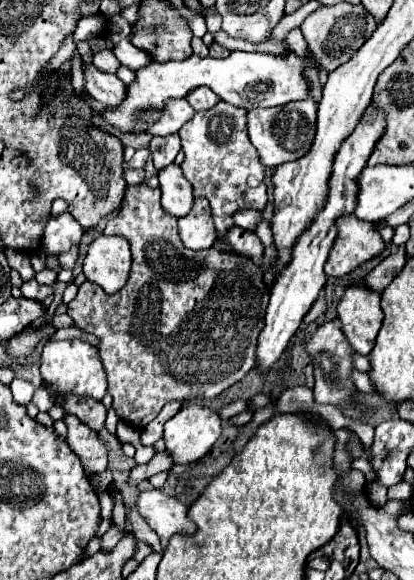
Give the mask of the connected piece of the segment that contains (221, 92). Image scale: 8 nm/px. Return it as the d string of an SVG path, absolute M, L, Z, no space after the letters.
M286 47L286 55L270 55L270 53L248 53L248 51L232 51L224 59L214 57L198 57L190 55L184 61L170 61L146 67L146 71L136 71L136 81L128 85L126 103L118 109L104 109L104 119L116 125L120 131L146 131L154 119L158 119L160 109L170 97L184 97L194 87L206 85L220 99L250 109L250 107L276 107L286 105L290 101L300 101L310 97L310 81L304 71L316 65L312 53L304 57L296 55L290 47Z

